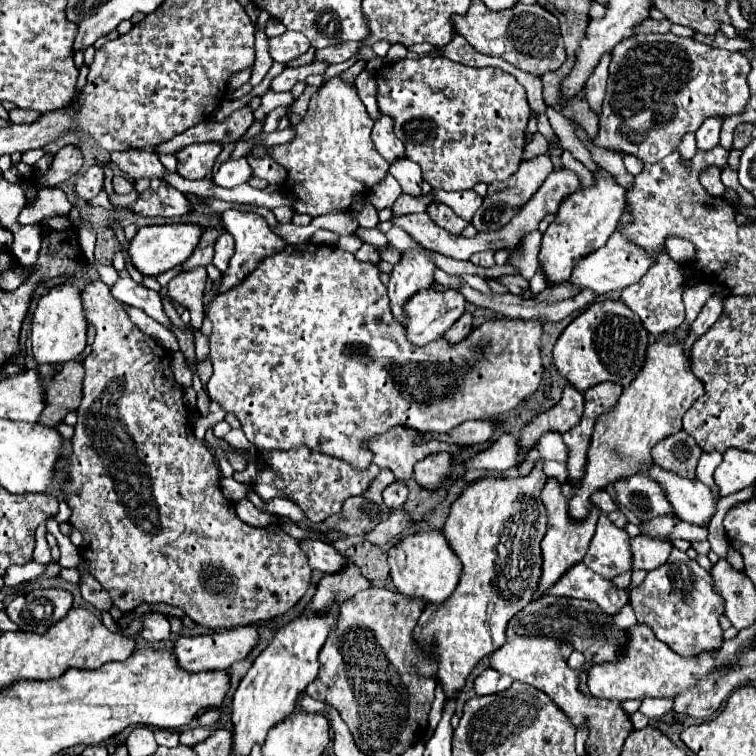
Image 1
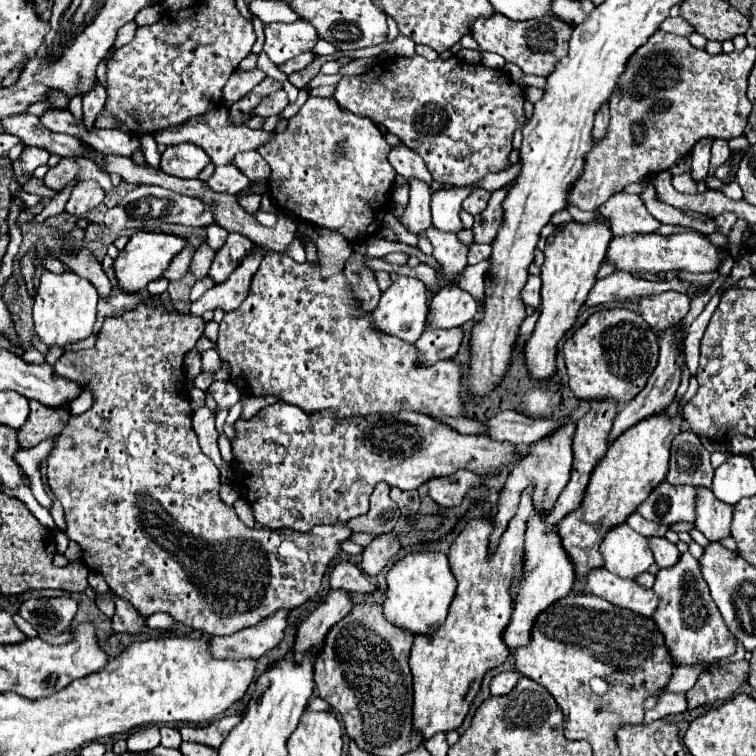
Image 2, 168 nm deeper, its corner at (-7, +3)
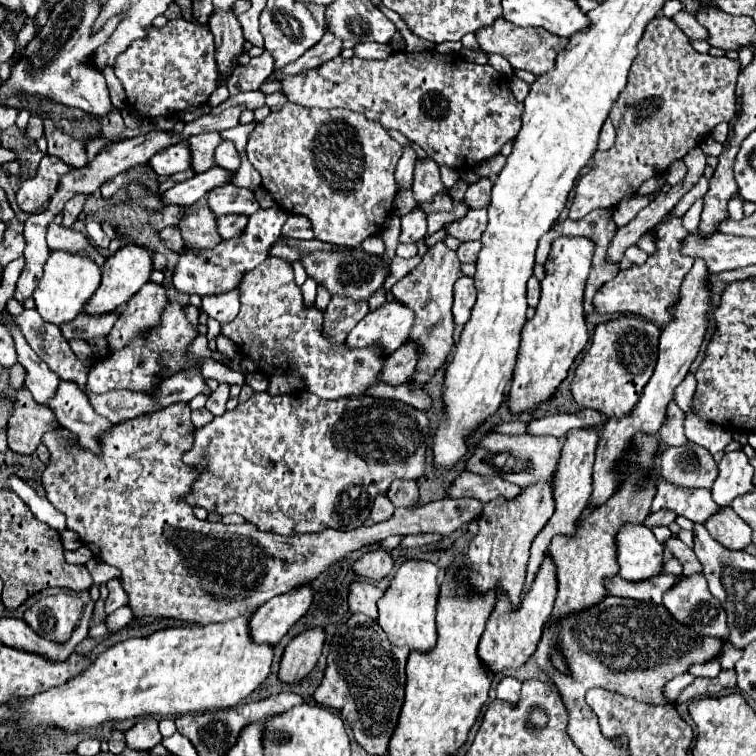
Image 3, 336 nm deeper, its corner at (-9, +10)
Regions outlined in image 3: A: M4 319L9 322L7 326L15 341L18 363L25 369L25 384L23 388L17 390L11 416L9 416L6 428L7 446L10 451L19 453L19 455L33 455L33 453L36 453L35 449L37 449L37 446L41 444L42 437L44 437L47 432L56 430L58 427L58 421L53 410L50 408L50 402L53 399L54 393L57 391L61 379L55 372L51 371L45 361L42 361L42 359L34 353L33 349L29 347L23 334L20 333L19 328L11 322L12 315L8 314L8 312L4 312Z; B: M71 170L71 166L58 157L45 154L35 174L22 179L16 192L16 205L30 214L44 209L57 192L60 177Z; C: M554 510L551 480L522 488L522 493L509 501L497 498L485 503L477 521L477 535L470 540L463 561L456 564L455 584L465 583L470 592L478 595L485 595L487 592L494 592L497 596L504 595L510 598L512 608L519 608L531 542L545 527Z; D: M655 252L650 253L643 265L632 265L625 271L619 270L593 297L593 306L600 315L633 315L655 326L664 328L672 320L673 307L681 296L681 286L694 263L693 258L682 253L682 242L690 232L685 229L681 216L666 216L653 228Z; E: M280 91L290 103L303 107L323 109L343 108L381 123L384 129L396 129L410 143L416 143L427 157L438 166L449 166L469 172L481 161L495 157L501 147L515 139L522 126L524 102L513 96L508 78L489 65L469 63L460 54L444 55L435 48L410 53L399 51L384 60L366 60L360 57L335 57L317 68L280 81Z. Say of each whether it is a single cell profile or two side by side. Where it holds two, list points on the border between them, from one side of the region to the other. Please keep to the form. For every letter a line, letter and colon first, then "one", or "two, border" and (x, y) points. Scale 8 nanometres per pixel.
A: two, border (23, 388), (30, 393), (38, 404), (49, 406)
B: one
C: one
D: one
E: one

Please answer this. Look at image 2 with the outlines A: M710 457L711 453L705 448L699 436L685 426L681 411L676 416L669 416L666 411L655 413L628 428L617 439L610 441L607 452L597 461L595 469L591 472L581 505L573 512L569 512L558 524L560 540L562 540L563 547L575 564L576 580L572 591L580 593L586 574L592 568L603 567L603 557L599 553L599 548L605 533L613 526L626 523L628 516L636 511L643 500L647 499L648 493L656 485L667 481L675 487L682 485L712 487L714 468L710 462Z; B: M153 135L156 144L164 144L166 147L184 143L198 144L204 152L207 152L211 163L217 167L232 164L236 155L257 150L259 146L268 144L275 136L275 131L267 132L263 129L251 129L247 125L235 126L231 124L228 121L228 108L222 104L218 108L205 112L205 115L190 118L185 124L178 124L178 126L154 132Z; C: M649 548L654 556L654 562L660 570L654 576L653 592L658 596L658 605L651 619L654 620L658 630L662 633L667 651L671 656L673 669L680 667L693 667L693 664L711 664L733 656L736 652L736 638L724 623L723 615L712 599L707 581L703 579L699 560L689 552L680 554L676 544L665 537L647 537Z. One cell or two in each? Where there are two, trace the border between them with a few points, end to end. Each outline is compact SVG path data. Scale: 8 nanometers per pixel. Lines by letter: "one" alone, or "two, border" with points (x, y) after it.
A: two, border (686, 427), (670, 443), (665, 480)
B: one
C: two, border (680, 554), (672, 565), (660, 568)

